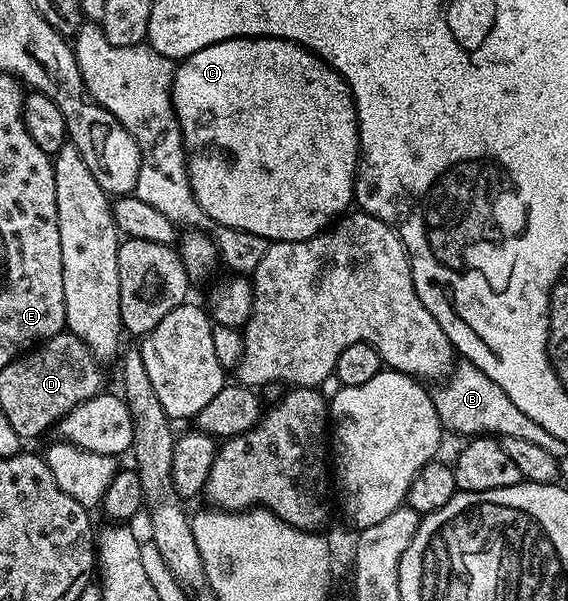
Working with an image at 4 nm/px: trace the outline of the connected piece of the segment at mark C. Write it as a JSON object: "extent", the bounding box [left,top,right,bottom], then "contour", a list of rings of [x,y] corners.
{"extent":[173,37,361,243],"contour":[[[236,37],[220,41],[211,47],[203,47],[203,51],[195,51],[195,55],[184,58],[176,66],[173,74],[173,109],[177,112],[177,122],[185,140],[189,185],[193,188],[199,207],[214,223],[265,237],[271,243],[306,241],[307,238],[316,237],[318,233],[328,230],[350,208],[348,205],[354,204],[353,184],[357,178],[361,144],[353,96],[347,82],[305,46],[285,41],[281,37]]]}

